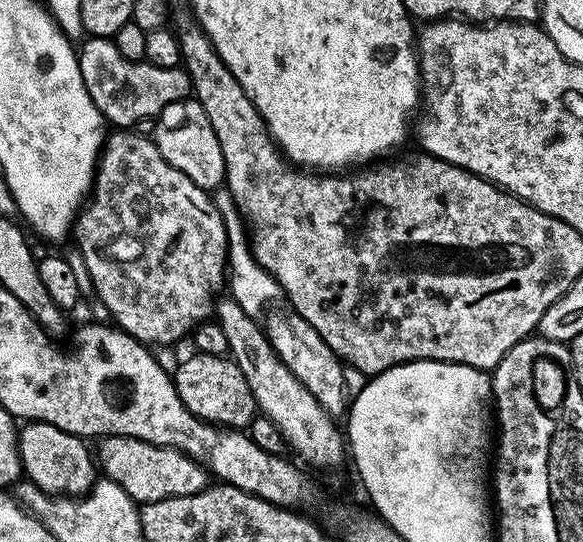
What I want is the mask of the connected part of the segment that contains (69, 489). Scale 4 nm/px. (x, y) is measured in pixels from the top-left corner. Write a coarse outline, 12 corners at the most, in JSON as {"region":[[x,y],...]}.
{"region":[[26,422],[24,478],[49,495],[88,495],[99,478],[82,436]]}

